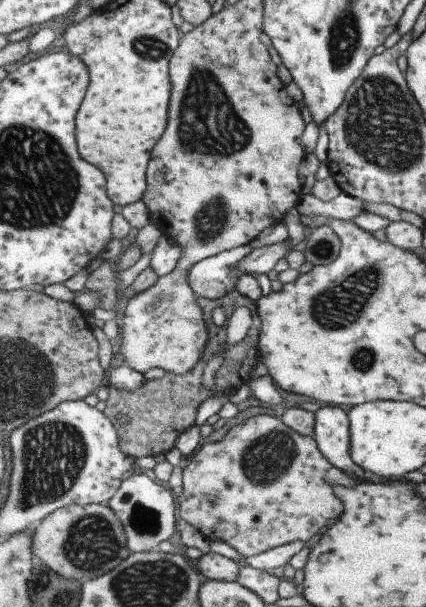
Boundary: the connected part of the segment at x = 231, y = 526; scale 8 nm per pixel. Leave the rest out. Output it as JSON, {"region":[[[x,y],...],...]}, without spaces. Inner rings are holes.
{"region":[[[259,414],[233,426],[220,441],[205,443],[191,457],[183,469],[179,515],[208,540],[225,541],[241,555],[253,557],[296,541],[315,541],[317,533],[330,527],[331,521],[340,519],[345,511],[334,492],[338,485],[355,487],[357,479],[331,465],[314,437],[293,431],[282,418]]]}

